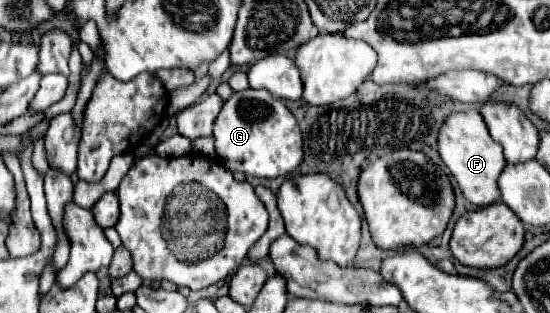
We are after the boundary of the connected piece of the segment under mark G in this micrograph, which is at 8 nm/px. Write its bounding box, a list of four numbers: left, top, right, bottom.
[213,90,303,178]

